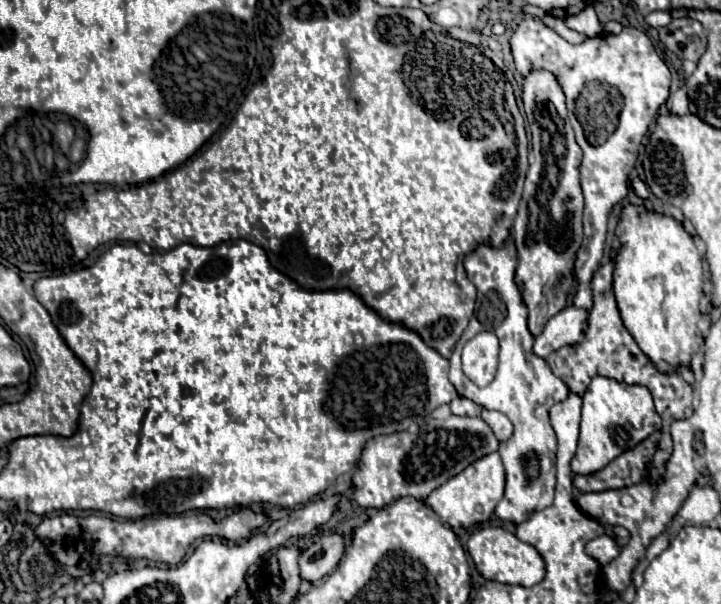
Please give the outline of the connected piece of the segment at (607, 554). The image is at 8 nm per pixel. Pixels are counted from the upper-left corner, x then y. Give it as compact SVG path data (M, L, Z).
M602 534L602 536L598 536L598 538L594 538L594 540L590 540L586 544L586 554L596 558L604 566L604 564L612 562L620 554L620 548L616 546L616 542L610 536Z

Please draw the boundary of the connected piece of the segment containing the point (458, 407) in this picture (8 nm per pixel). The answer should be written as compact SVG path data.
M454 398L450 402L450 410L456 416L480 416L482 408L478 404L474 404L472 400L468 400L468 398Z

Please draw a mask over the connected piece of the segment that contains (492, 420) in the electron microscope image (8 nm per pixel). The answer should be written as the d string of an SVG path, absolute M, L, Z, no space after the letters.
M482 410L482 416L480 416L494 432L494 436L504 442L512 436L512 422L508 422L508 416L506 414L500 414L500 412L494 412L494 410Z

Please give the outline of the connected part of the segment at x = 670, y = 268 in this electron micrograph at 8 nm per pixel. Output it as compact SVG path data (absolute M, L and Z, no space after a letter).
M628 204L622 212L622 220L618 224L618 240L620 252L616 256L616 270L614 270L614 292L620 314L624 314L624 326L640 346L640 350L650 358L656 370L670 374L678 372L682 366L690 366L692 354L700 350L704 338L698 330L700 320L700 300L702 300L702 286L704 286L704 270L702 270L702 256L688 236L684 226L670 216L656 214L652 210Z

